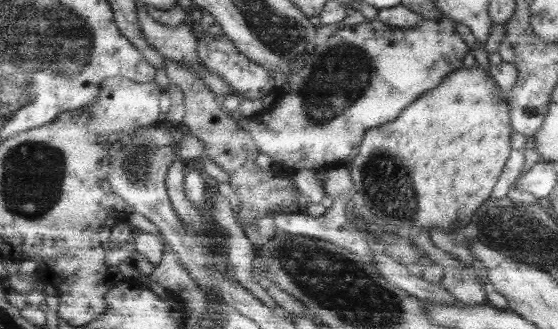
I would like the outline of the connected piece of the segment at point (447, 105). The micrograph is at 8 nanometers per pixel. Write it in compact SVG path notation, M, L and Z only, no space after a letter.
M463 64L459 69L450 73L438 86L437 88L431 89L431 92L423 94L419 100L415 100L415 104L411 104L409 108L405 108L397 120L389 122L387 126L383 128L372 128L362 137L360 147L358 148L358 153L355 157L349 160L349 168L352 184L354 185L354 190L363 194L365 198L365 204L369 209L371 214L381 218L383 222L393 224L396 228L396 232L400 237L407 237L410 228L417 226L423 230L429 230L431 228L440 228L441 230L457 230L462 226L469 225L469 220L471 216L475 214L475 210L479 210L479 206L491 196L493 192L493 186L499 178L499 174L503 172L505 164L507 162L507 156L511 150L511 128L509 128L509 110L507 110L506 97L500 93L499 86L493 78L481 67L473 67L467 69Z

